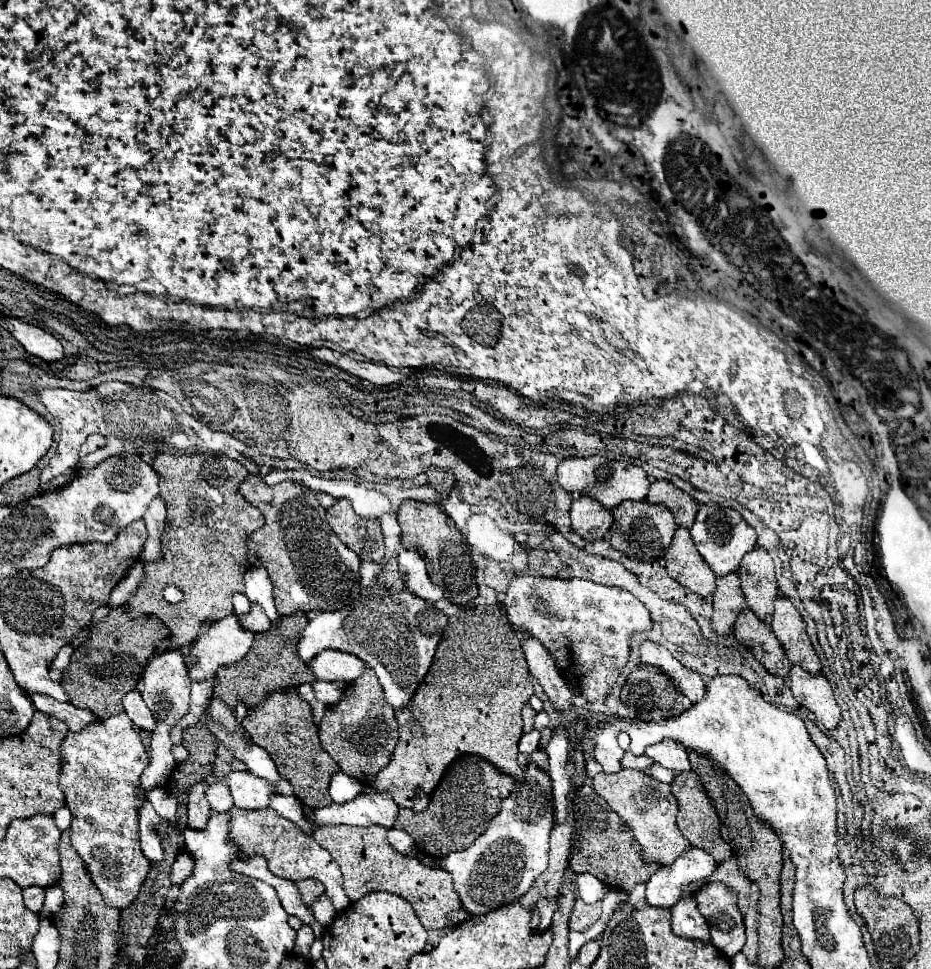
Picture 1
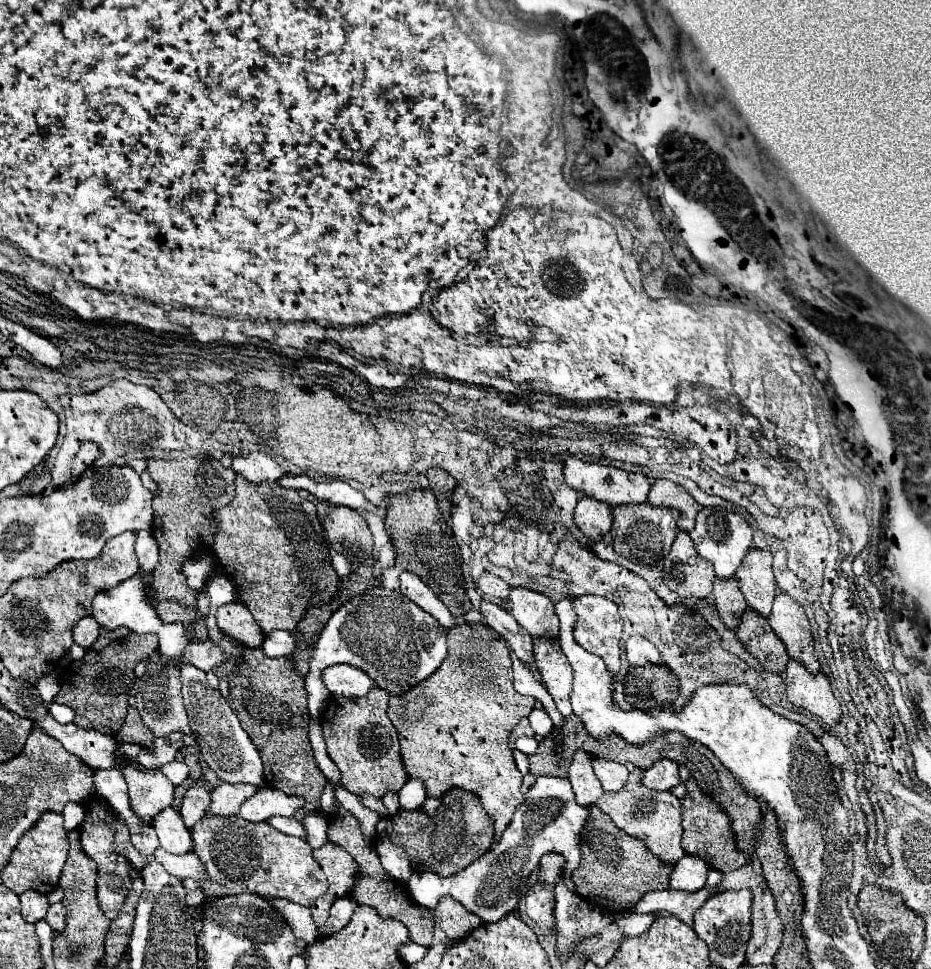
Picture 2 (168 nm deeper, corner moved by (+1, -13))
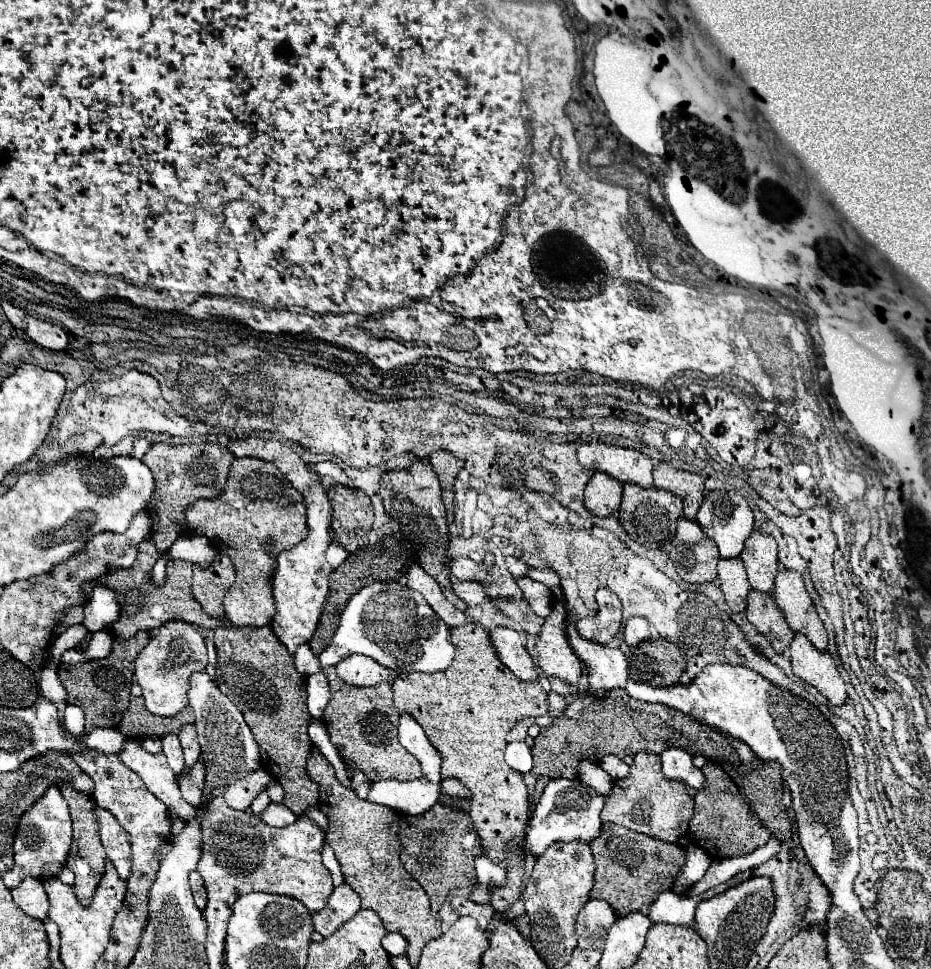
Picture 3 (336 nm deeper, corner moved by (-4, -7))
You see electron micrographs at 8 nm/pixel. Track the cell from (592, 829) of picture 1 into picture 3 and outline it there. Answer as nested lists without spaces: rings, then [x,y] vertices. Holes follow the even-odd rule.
[[[603,824],[601,836],[589,842],[595,858],[595,886],[591,898],[611,904],[617,916],[629,912],[647,914],[651,902],[665,890],[673,888],[675,876],[685,862],[685,848],[679,844],[661,842],[645,834],[637,834],[619,824]]]

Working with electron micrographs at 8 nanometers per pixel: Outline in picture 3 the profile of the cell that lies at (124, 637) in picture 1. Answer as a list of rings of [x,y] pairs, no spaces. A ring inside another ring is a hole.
[[[149,630],[137,632],[133,638],[127,640],[113,640],[111,654],[101,660],[89,660],[75,666],[59,664],[59,678],[61,684],[67,690],[67,702],[77,704],[85,714],[85,734],[95,728],[117,728],[123,712],[127,710],[129,696],[131,696],[131,684],[135,674],[135,660],[141,652],[141,648],[149,640]]]

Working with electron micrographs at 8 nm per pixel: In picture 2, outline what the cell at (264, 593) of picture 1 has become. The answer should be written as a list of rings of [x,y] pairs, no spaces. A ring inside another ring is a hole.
[[[272,632],[262,644],[268,656],[290,656],[296,650],[296,640],[290,632]]]

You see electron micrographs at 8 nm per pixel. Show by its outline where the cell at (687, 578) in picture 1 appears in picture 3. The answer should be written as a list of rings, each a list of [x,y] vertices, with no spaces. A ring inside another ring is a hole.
[[[679,518],[677,534],[669,548],[669,558],[681,580],[691,584],[707,584],[717,576],[720,554],[701,526],[693,520]]]

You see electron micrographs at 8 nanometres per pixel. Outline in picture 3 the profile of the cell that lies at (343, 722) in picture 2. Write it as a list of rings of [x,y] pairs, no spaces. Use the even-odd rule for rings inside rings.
[[[329,670],[331,702],[325,708],[323,724],[331,736],[331,742],[339,750],[341,760],[351,760],[359,772],[363,772],[371,782],[377,780],[415,780],[421,778],[419,760],[411,756],[397,740],[399,712],[393,706],[393,690],[389,682],[381,682],[371,688],[349,686]]]

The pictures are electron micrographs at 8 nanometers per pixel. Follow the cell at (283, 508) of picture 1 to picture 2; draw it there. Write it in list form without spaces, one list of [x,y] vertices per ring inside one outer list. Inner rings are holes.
[[[236,474],[234,484],[234,500],[226,508],[216,510],[216,514],[210,514],[210,522],[214,522],[218,530],[214,536],[214,552],[224,570],[234,580],[238,600],[246,604],[264,634],[270,634],[274,630],[294,630],[310,604],[330,602],[338,594],[340,586],[340,578],[336,576],[328,560],[328,544],[324,542],[316,506],[302,498],[298,490],[282,488],[278,480],[262,480],[260,484],[252,484],[244,476]]]

